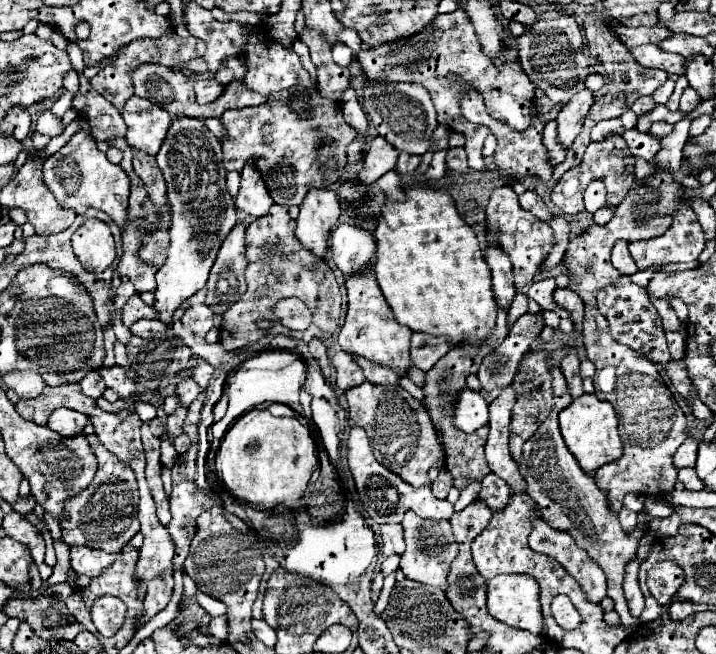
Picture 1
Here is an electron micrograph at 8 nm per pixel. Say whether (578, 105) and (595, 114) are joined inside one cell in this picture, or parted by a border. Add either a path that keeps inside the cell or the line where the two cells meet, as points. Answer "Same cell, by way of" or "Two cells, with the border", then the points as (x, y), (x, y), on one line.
Two cells, with the border (566, 149), (572, 146), (575, 138), (582, 130), (583, 122), (595, 101), (593, 93)

